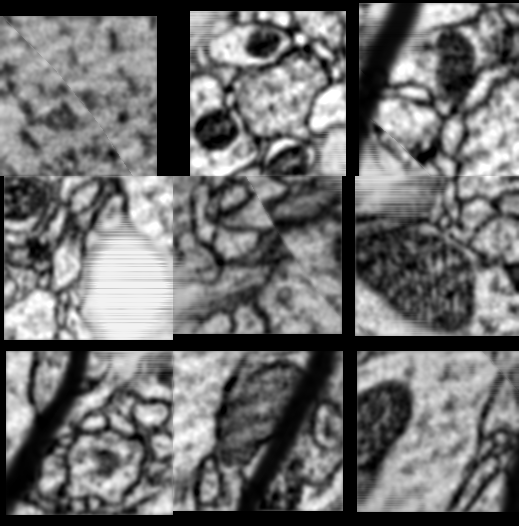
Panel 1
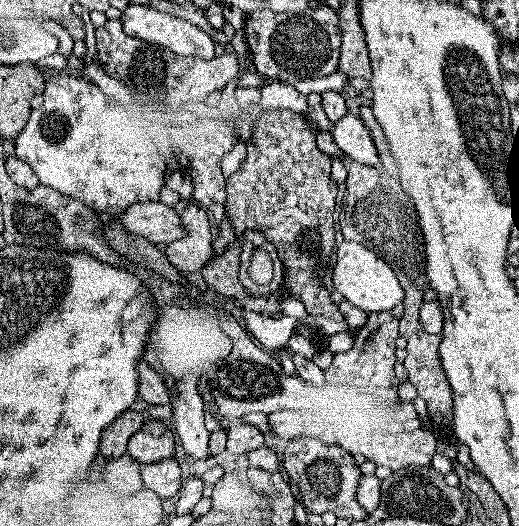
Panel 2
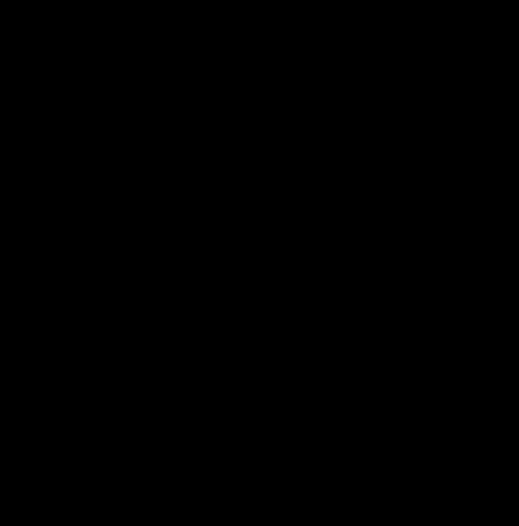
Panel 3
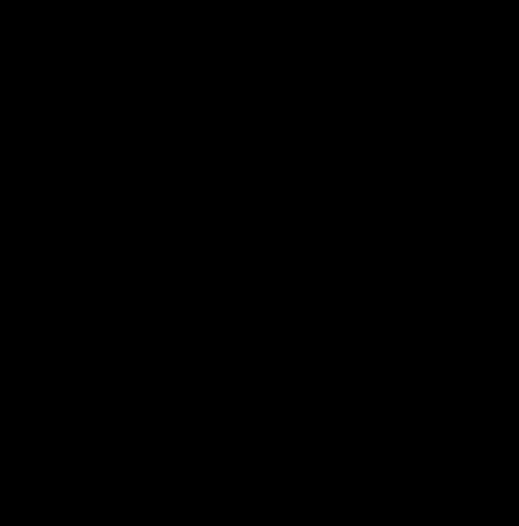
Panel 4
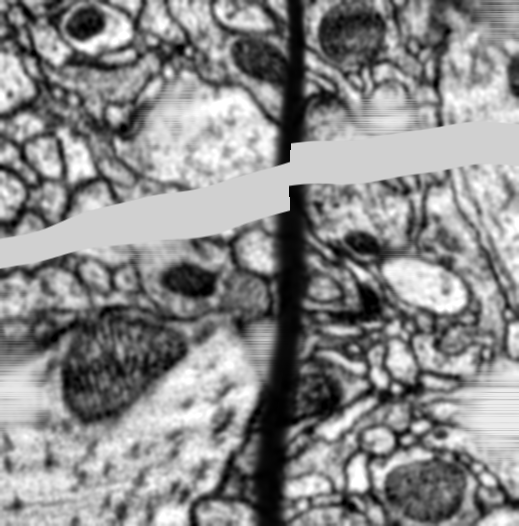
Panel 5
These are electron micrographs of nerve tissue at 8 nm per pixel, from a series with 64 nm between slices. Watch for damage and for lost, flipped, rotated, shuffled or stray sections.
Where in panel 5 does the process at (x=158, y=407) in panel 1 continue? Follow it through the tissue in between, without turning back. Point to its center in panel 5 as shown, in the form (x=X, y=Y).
(x=378, y=440)

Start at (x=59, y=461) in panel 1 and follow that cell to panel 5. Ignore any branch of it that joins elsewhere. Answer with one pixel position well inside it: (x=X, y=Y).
(x=489, y=498)

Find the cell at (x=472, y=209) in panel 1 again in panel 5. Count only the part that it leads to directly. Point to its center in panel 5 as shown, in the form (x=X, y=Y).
(x=95, y=275)

